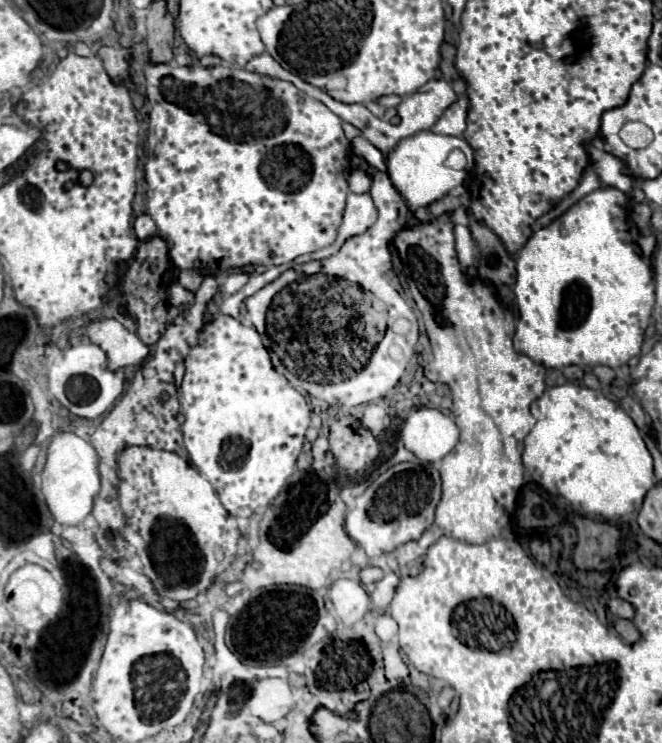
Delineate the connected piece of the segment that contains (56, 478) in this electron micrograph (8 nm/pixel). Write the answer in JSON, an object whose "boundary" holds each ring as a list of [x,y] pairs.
{"boundary":[[[59,432],[51,438],[49,444],[49,454],[47,454],[47,464],[41,474],[41,494],[47,502],[47,508],[51,516],[59,524],[81,524],[85,516],[93,508],[93,498],[99,492],[99,472],[97,472],[97,452],[95,448],[71,434],[71,432]]]}

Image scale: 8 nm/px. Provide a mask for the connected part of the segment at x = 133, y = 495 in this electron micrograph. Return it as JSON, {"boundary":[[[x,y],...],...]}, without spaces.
{"boundary":[[[131,446],[119,454],[119,478],[119,504],[127,518],[125,540],[137,550],[143,572],[153,582],[157,594],[175,602],[185,602],[211,588],[217,576],[235,560],[237,542],[241,538],[237,520],[223,508],[211,482],[181,456],[147,446]]]}

